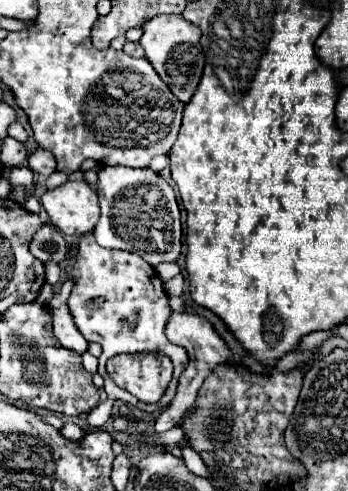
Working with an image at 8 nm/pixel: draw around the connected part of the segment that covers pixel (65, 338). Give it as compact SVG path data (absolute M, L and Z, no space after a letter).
M67 279L61 285L61 289L55 293L55 297L51 297L51 301L49 301L49 309L51 309L51 317L53 317L53 333L63 347L73 349L75 353L83 355L87 351L87 341L77 331L69 307L67 307L71 289L73 289L73 281Z

